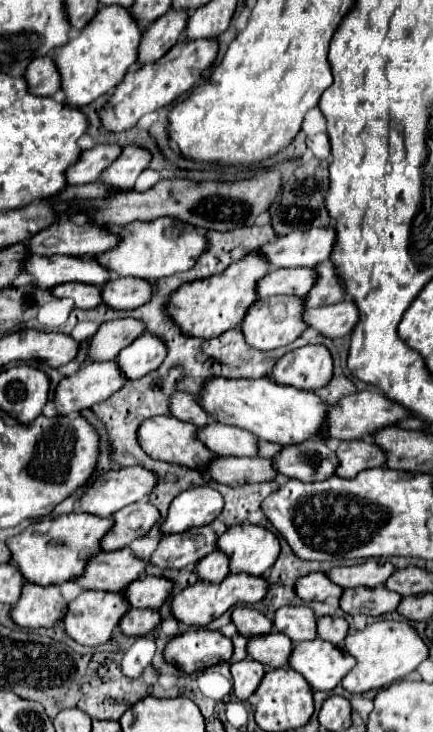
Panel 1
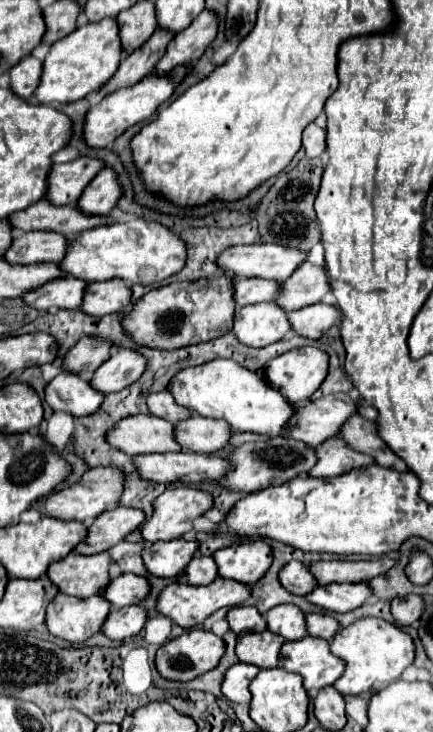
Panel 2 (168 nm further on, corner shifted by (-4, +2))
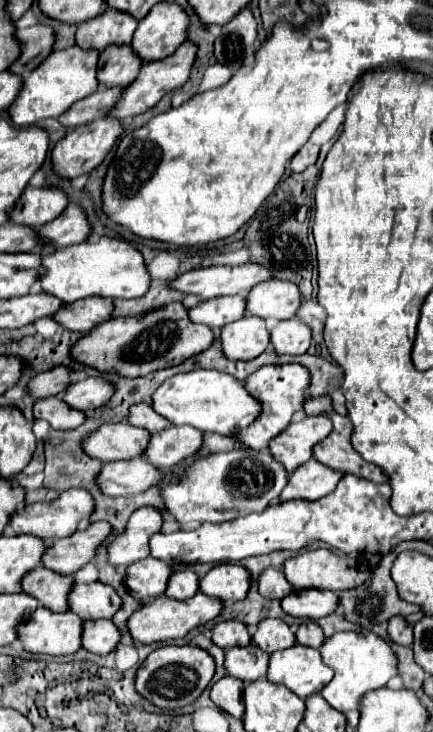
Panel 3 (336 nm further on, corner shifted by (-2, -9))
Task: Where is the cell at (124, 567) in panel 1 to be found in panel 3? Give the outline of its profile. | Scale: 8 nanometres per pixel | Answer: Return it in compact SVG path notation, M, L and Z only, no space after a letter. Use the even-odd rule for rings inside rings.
M37 567L23 577L21 585L23 591L33 595L41 605L45 605L51 611L63 613L67 611L67 595L71 595L75 579L69 575L53 573L45 567Z

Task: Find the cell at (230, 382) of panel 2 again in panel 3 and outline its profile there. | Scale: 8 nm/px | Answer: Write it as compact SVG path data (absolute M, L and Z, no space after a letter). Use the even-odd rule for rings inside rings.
M197 369L191 373L179 373L167 379L159 391L153 393L153 409L163 415L171 425L191 425L199 431L211 431L225 437L233 437L243 427L249 427L259 411L261 403L251 397L243 383L231 375L223 375L219 371Z

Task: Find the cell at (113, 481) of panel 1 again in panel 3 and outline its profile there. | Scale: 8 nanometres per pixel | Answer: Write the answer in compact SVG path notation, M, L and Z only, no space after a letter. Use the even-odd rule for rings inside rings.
M71 489L71 491L63 491L59 493L59 497L55 497L49 503L35 503L35 505L27 505L23 509L17 509L15 515L11 517L11 527L15 533L27 533L27 535L35 535L43 541L55 541L55 539L63 539L75 533L75 529L81 523L89 523L91 519L91 511L95 511L95 499L91 497L89 491L79 489Z

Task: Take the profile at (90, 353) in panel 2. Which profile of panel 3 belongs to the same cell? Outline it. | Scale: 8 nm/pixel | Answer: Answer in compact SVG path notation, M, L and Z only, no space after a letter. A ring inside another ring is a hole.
M57 365L45 373L35 375L29 381L29 395L33 399L43 399L51 395L63 395L71 385L71 369L65 365Z

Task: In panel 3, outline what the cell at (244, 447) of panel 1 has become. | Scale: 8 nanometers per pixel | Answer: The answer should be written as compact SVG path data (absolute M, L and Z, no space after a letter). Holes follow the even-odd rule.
M167 427L157 435L151 435L149 447L145 451L147 459L155 467L171 469L183 459L193 457L203 447L203 433L195 431L195 427Z

